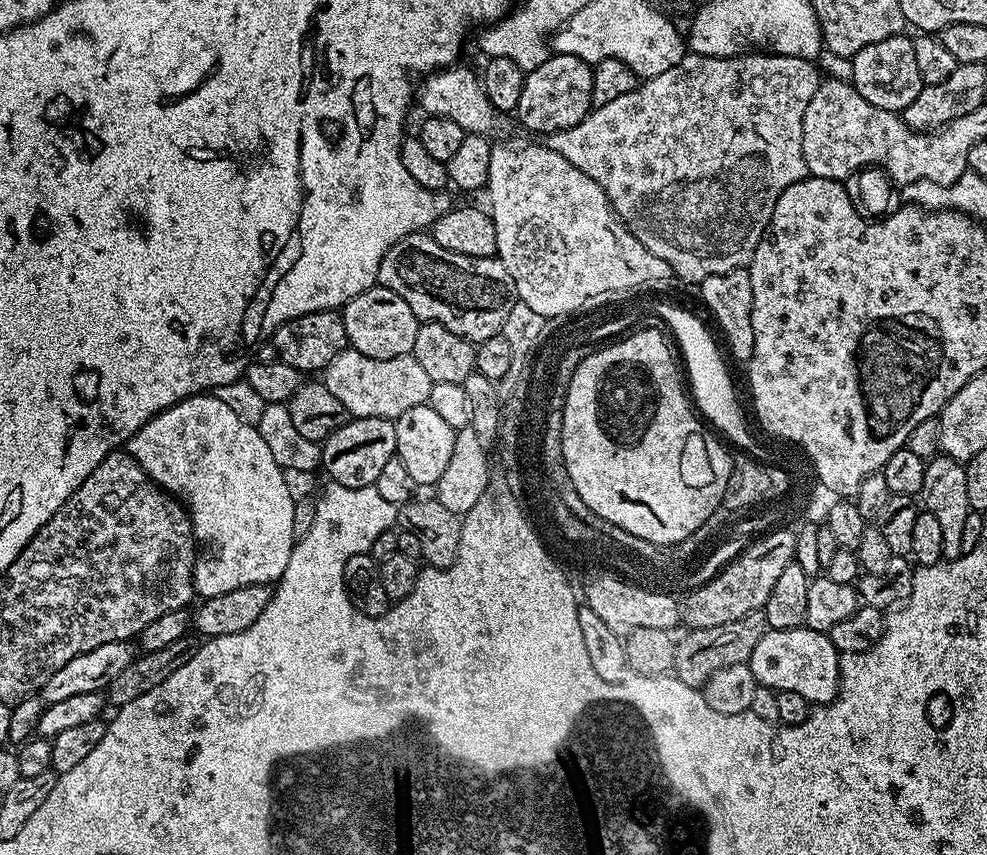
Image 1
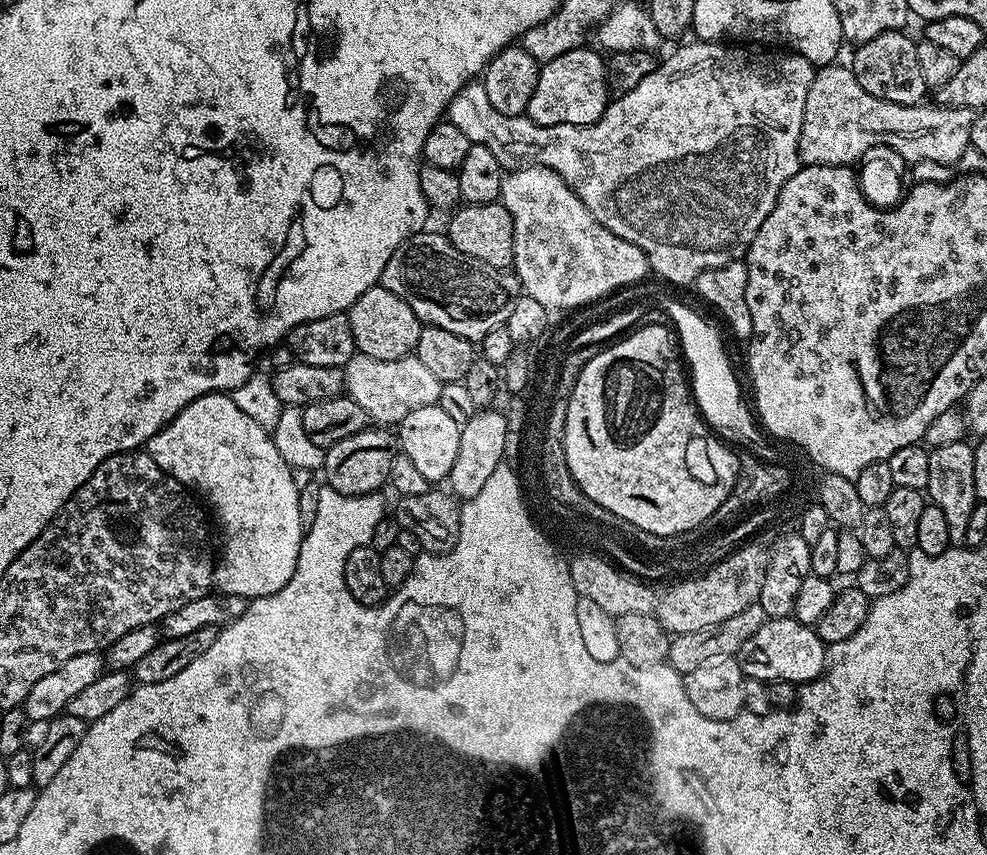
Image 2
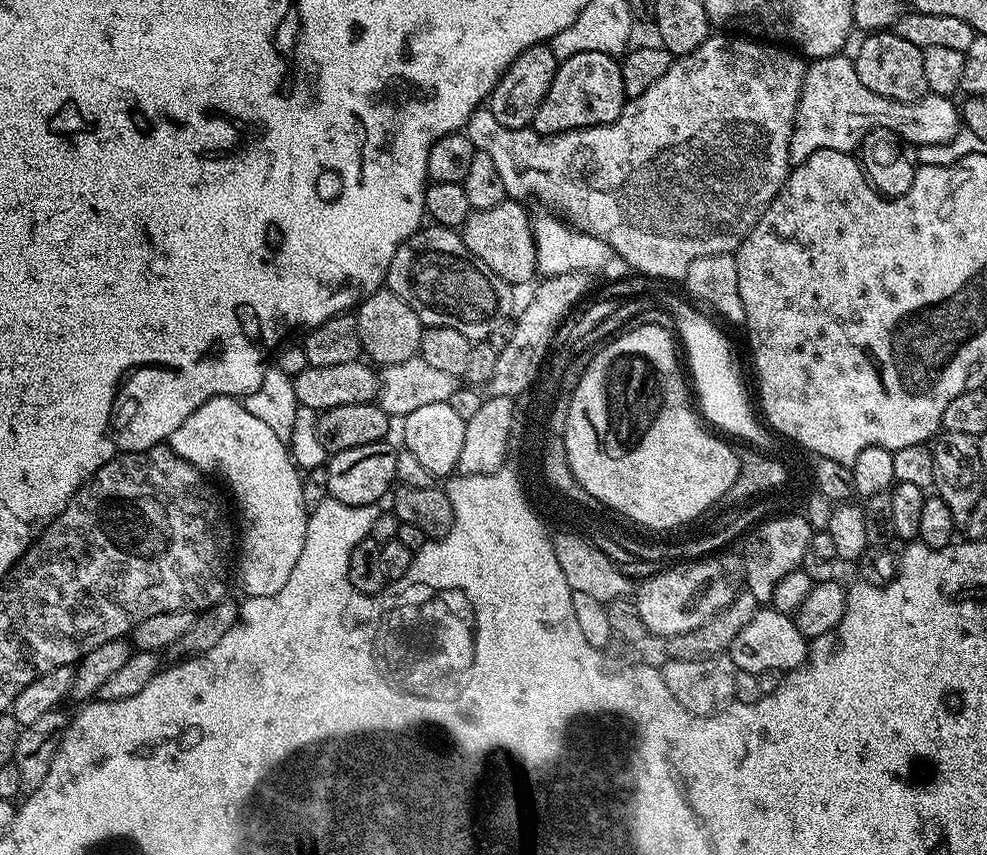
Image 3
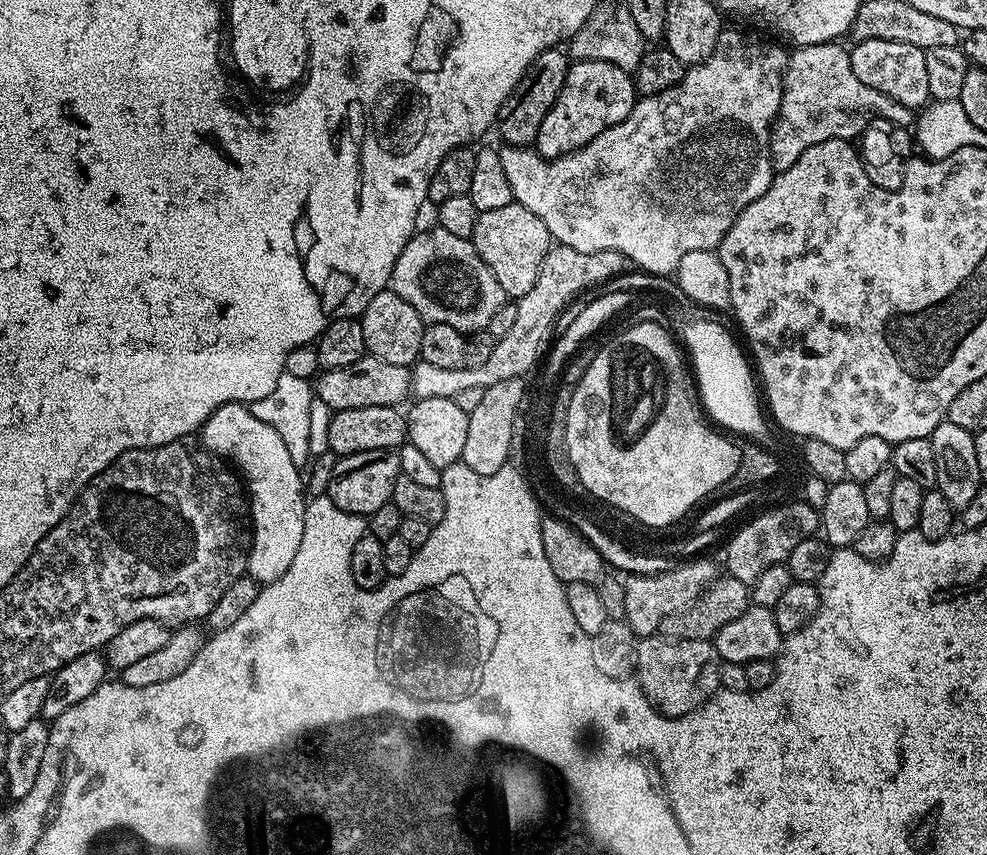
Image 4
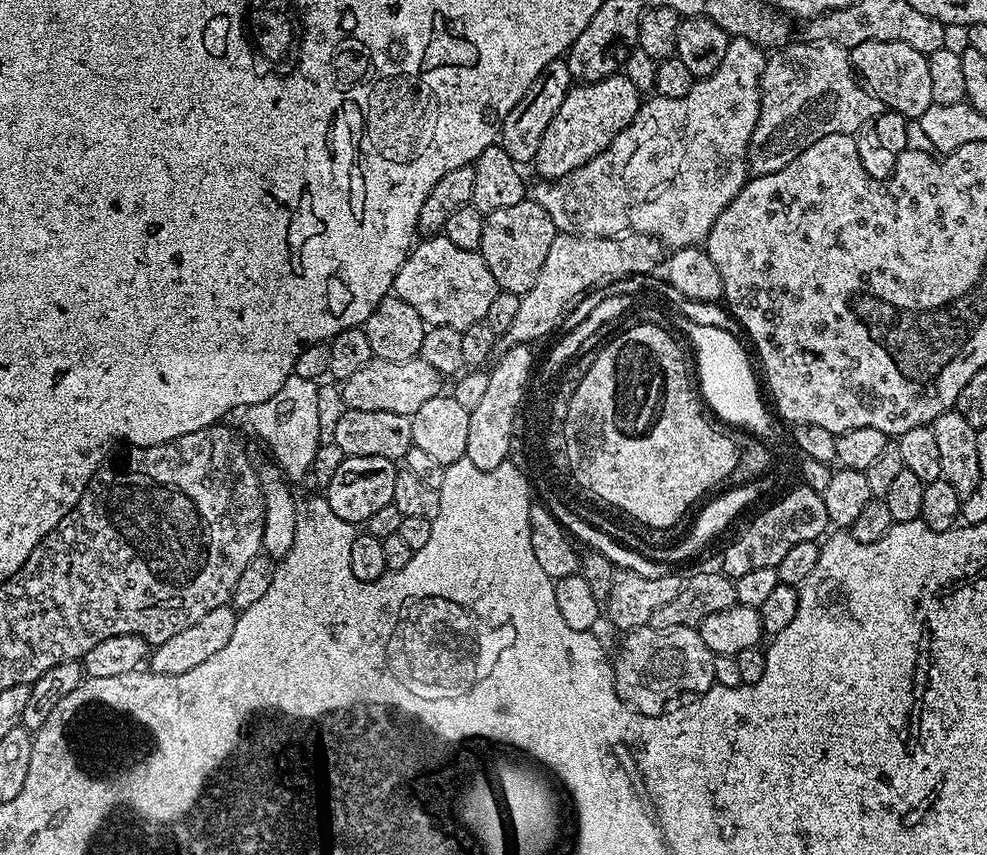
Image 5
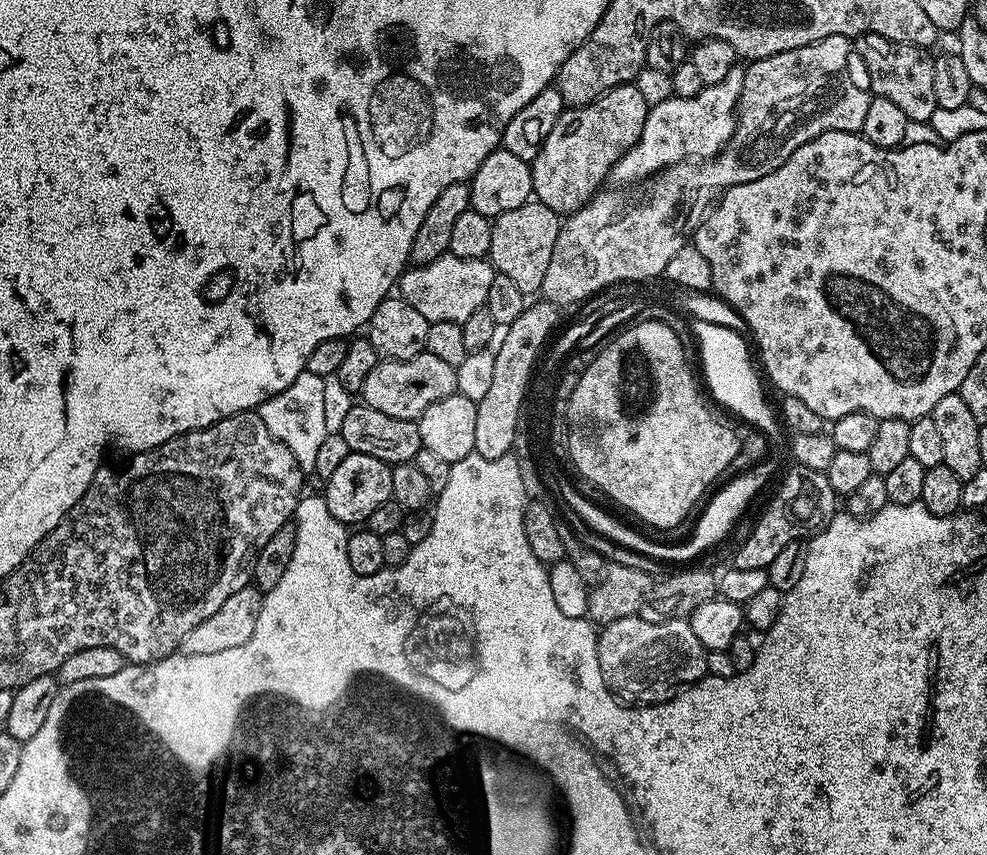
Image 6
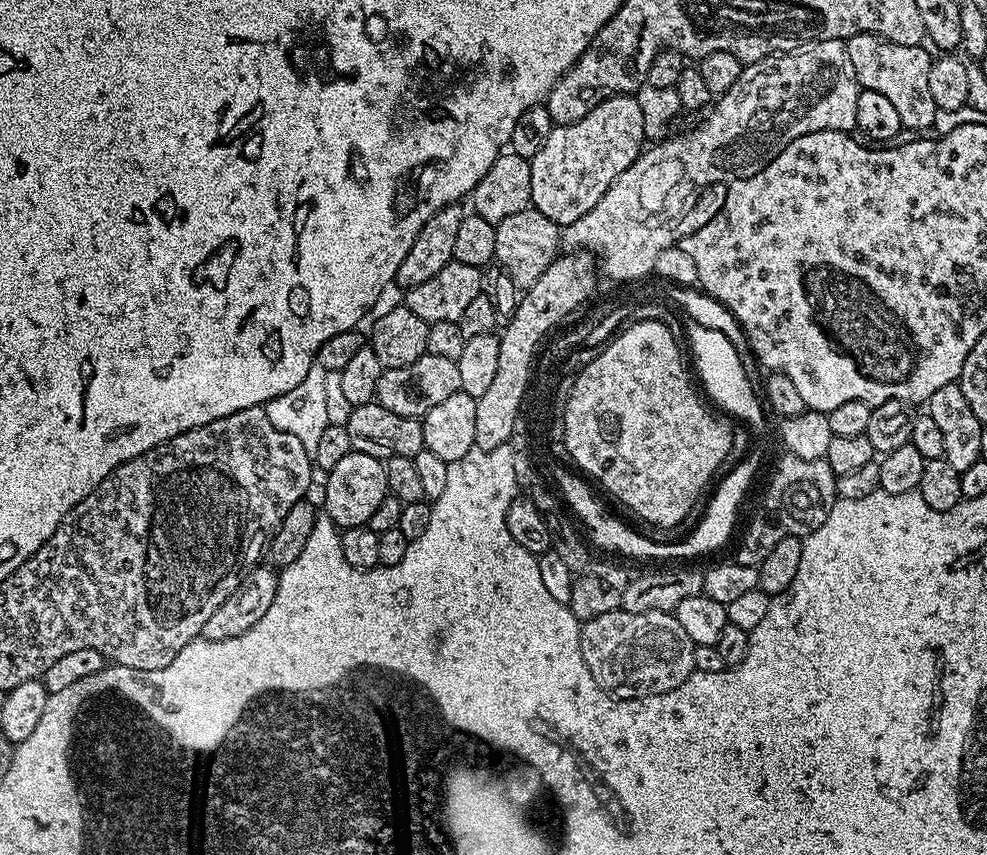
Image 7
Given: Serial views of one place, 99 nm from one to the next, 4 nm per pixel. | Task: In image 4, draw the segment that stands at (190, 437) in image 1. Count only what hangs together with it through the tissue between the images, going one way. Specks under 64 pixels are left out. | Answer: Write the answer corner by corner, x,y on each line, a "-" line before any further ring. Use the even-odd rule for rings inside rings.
223,404
214,410
200,429
198,439
213,456
229,465
237,464
232,466
238,469
250,501
250,543
246,572
257,585
275,585
277,580
284,579
284,575
292,571
294,554
298,554
298,546
302,546
306,480
301,469
294,458
290,458
277,432
266,426
266,422
254,418
251,407
243,404

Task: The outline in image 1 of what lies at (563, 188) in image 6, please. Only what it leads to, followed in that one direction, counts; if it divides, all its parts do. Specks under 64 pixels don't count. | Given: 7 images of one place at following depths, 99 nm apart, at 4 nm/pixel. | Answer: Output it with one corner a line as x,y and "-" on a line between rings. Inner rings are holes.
561,52
549,55
548,60
542,62
542,66
538,66
533,72
525,75
522,98
518,98
518,106
514,113
515,119
520,119
520,124
526,131
541,132
541,134
566,130
570,126
578,126
578,122
587,118
594,107
592,102
592,70
593,65
586,63
577,56
562,54

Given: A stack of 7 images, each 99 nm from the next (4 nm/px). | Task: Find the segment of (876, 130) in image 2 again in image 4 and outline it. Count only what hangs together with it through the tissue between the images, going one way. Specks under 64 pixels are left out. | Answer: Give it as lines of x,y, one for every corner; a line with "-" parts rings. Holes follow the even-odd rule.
833,42
797,47
789,55
780,112
772,126
773,169
794,166
801,154
810,146
818,146
818,142
859,137
870,120
888,120
901,126
913,123
913,109
886,98
886,94
866,86
866,82
858,82
858,74
850,66
849,49
842,45

